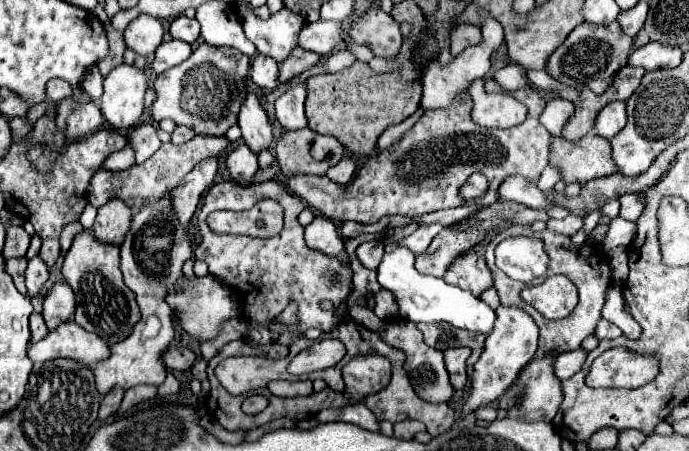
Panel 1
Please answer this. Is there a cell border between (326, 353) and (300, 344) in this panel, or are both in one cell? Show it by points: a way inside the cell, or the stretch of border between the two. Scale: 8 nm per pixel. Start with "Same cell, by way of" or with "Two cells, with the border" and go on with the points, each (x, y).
Two cells, with the border (290, 374), (287, 371), (289, 363), (301, 351), (304, 351), (306, 348), (309, 348), (314, 343), (314, 341)

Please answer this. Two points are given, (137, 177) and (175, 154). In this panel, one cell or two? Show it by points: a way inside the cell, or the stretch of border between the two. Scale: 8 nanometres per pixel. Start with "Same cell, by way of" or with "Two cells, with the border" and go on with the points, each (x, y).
Same cell, by way of (155, 170)

